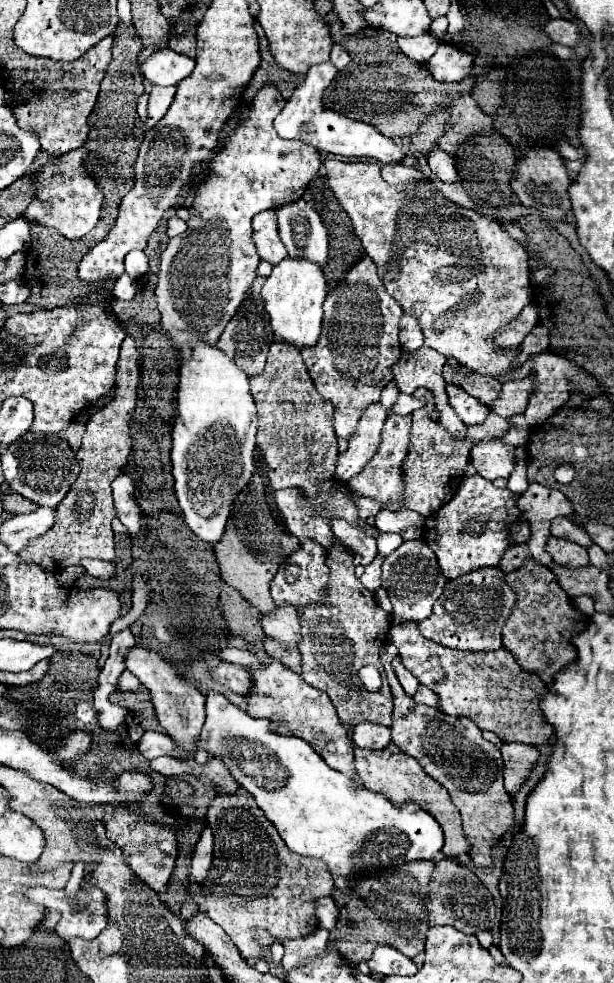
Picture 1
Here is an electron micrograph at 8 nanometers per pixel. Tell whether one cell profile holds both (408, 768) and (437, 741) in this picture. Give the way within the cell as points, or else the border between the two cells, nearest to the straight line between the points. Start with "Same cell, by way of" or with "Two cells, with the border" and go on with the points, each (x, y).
Two cells, with the border (393, 741), (394, 745), (401, 752), (411, 755), (419, 763), (419, 766), (427, 773), (429, 778), (438, 782), (443, 788), (446, 788)

